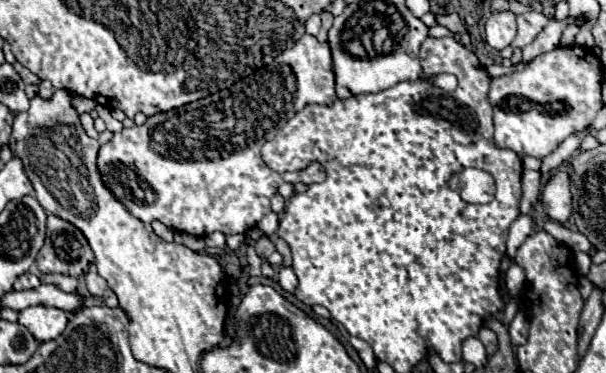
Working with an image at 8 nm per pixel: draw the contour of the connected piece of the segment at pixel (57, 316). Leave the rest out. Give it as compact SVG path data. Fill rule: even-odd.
M35 305L19 311L19 325L31 331L37 341L55 339L67 325L67 313L61 309Z

